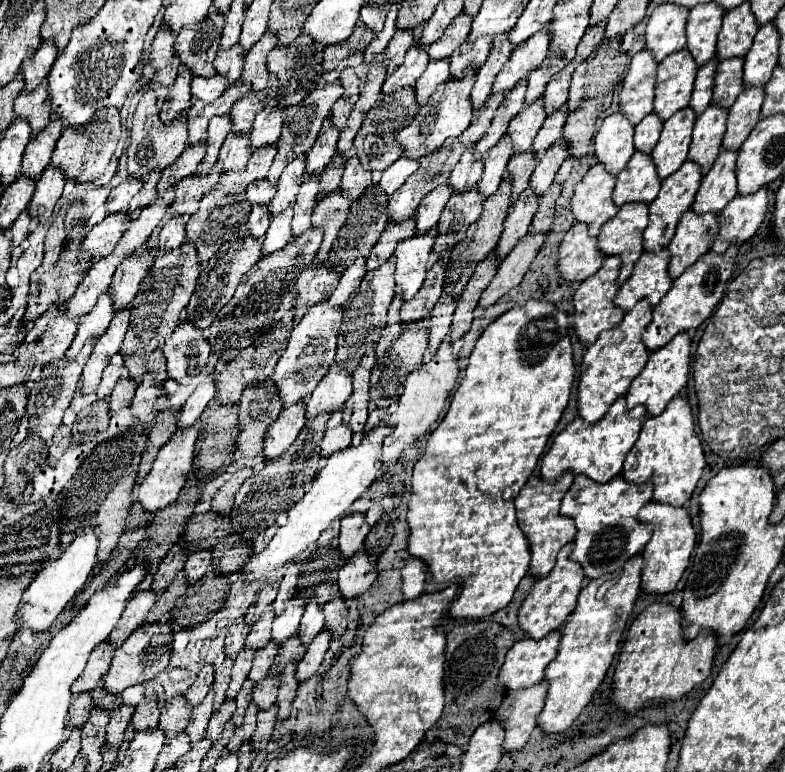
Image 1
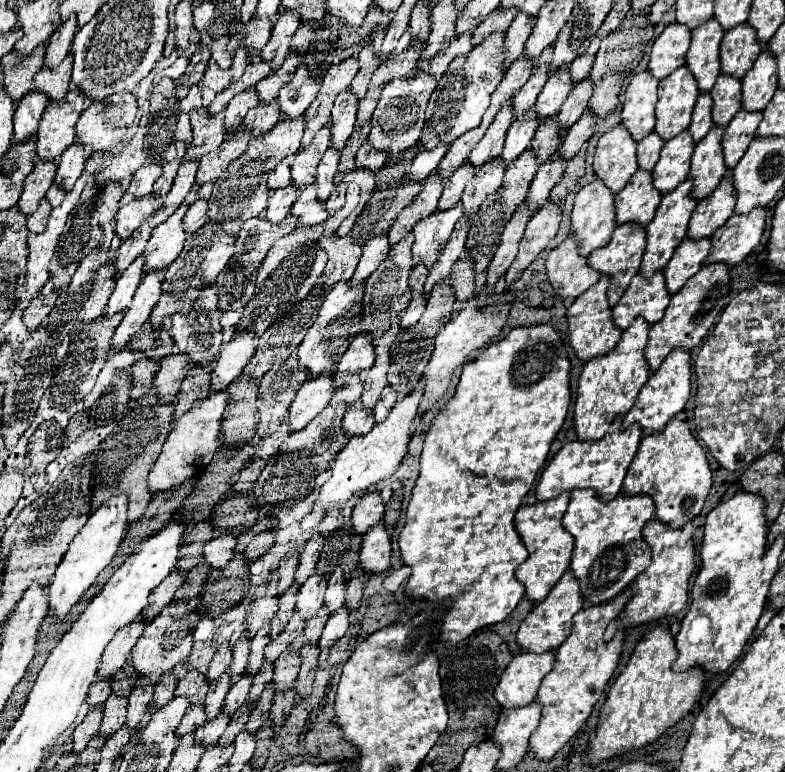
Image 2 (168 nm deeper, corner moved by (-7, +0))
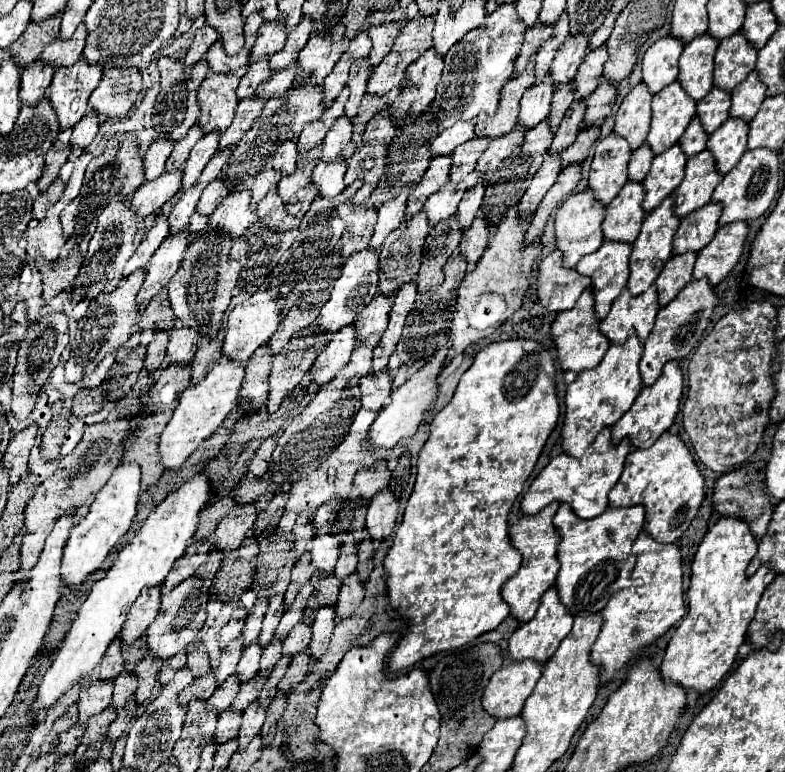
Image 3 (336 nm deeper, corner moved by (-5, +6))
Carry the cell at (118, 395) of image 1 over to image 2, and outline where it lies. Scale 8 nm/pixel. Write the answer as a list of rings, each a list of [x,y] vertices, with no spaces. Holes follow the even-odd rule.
[[[140,358],[132,366],[132,370],[130,370],[132,372],[132,378],[134,378],[134,386],[132,386],[132,392],[130,392],[130,398],[132,400],[140,398],[140,394],[146,394],[152,388],[152,380],[154,380],[156,370],[158,370],[158,366],[150,358]]]

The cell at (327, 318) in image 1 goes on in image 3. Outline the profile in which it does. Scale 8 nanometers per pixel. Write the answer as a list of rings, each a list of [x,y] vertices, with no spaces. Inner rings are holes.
[[[364,248],[364,250],[356,252],[356,254],[352,254],[346,260],[346,264],[342,266],[342,274],[340,274],[340,278],[334,284],[332,296],[326,302],[326,306],[322,306],[320,316],[316,320],[318,326],[326,334],[334,334],[342,326],[352,324],[356,320],[356,316],[358,316],[358,310],[362,310],[362,306],[366,306],[366,302],[370,302],[370,298],[374,298],[374,294],[378,292],[378,270],[380,270],[378,254],[380,254],[380,250]]]

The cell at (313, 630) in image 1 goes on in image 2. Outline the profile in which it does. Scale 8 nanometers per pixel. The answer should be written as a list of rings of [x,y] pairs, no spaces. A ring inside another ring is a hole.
[[[338,568],[330,576],[328,588],[326,588],[326,594],[324,594],[324,606],[330,610],[330,614],[334,614],[340,606],[344,606],[344,594],[346,594],[346,584],[344,584],[342,570]]]

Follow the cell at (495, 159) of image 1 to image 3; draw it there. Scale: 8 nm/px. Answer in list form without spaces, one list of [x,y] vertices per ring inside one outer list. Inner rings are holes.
[[[546,76],[542,82],[532,84],[526,94],[522,96],[520,102],[520,118],[518,124],[528,130],[538,126],[538,122],[546,120],[548,112],[550,112],[550,102],[552,102],[552,94],[554,94],[554,82],[550,76]]]

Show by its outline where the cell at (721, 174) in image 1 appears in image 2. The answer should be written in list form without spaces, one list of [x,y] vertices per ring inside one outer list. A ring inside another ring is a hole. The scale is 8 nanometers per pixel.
[[[724,176],[716,192],[708,194],[704,200],[698,202],[690,218],[688,236],[690,238],[712,236],[716,228],[720,228],[734,214],[734,204],[736,204],[736,192],[732,184],[732,176]]]

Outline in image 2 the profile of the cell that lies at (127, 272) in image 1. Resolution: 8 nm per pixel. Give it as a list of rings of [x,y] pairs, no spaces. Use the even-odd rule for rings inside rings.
[[[182,204],[172,214],[172,218],[168,218],[164,224],[160,224],[160,226],[156,226],[156,230],[152,230],[152,236],[142,252],[142,256],[144,256],[142,276],[168,268],[176,260],[176,256],[182,252],[182,246],[186,240],[184,228],[182,228],[182,218],[184,218],[186,208],[188,206]]]

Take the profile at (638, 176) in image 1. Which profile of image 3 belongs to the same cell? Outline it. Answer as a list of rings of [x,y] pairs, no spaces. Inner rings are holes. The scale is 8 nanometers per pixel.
[[[640,182],[624,184],[618,196],[606,206],[606,216],[602,222],[604,240],[634,244],[644,220],[642,198],[644,198],[644,188]]]

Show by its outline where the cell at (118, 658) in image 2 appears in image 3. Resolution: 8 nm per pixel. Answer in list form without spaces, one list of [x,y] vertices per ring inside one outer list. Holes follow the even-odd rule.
[[[162,584],[142,590],[142,594],[138,596],[138,602],[134,602],[134,606],[130,608],[126,626],[122,626],[122,632],[120,632],[122,644],[134,644],[154,622],[160,610],[160,594],[162,594]]]

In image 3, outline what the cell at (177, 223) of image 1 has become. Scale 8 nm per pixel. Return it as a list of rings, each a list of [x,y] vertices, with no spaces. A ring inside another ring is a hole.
[[[220,178],[212,180],[212,182],[204,188],[204,192],[202,192],[202,198],[200,198],[198,206],[196,206],[196,212],[204,214],[204,216],[210,216],[210,214],[218,208],[218,204],[220,204],[228,194],[230,194],[230,190],[224,186],[224,182],[222,182]]]

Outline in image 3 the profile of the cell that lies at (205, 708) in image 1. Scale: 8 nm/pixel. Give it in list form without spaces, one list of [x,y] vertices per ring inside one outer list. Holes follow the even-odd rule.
[[[242,634],[232,640],[224,650],[222,650],[222,656],[220,656],[220,664],[216,668],[216,678],[218,678],[218,684],[222,684],[230,674],[236,672],[236,664],[238,664],[238,658],[242,656],[242,650],[244,650],[244,640],[242,640]]]

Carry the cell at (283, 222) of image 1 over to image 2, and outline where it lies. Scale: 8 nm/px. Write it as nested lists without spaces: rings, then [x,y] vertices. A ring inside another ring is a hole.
[[[316,184],[308,186],[300,196],[298,200],[294,202],[292,210],[290,210],[290,216],[294,216],[298,220],[298,228],[310,228],[310,226],[316,226],[316,224],[322,224],[326,218],[328,218],[328,212],[324,210],[324,206],[318,204],[316,200],[316,192],[314,192]]]

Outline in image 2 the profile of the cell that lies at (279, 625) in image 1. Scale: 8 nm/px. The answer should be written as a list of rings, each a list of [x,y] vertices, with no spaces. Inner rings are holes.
[[[314,572],[298,590],[296,612],[302,614],[306,620],[312,618],[320,610],[320,606],[322,606],[324,588],[326,588],[326,578],[322,578],[322,576],[318,576]]]

